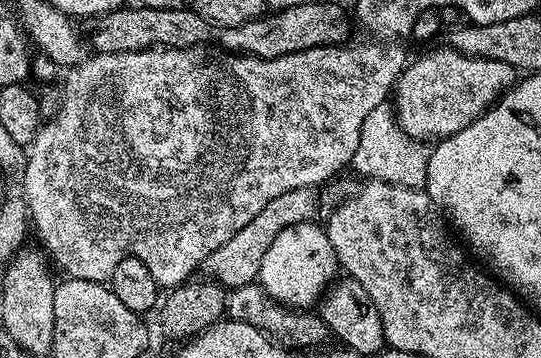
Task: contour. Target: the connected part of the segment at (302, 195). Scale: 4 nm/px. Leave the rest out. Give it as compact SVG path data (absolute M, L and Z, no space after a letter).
M309 187L294 188L291 191L285 191L282 195L277 195L252 222L241 227L241 230L237 231L232 239L205 258L201 266L202 274L218 281L227 289L256 282L261 262L277 235L294 229L301 222L314 222L318 218L316 216L319 213L319 197L316 193L318 192L313 187Z

